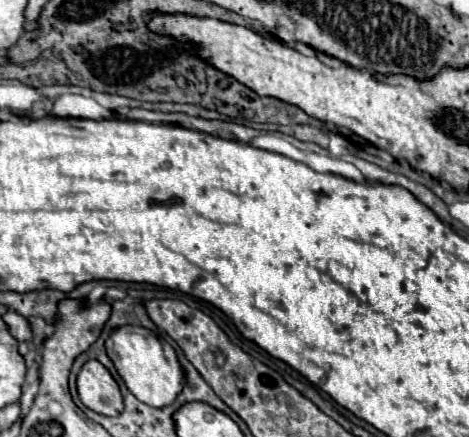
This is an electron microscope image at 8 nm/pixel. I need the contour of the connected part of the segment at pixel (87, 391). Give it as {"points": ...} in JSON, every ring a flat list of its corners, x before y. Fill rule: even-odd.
{"points":[[88,361,78,375,78,395,82,403,102,415,118,415,124,399,116,379,100,361]]}

